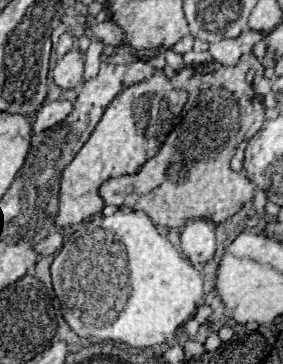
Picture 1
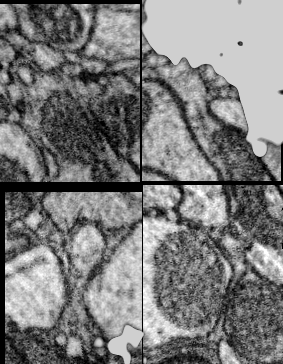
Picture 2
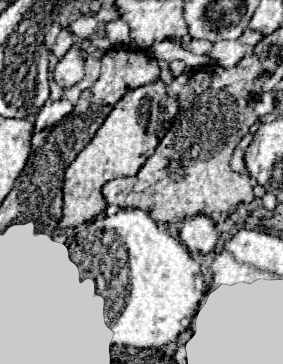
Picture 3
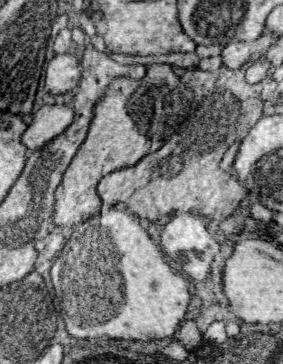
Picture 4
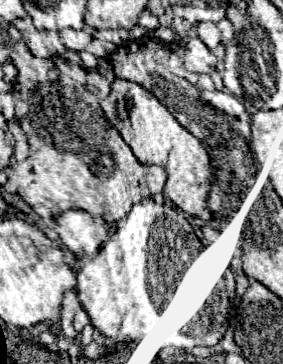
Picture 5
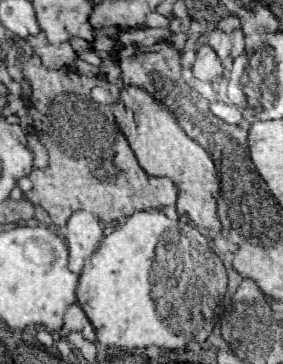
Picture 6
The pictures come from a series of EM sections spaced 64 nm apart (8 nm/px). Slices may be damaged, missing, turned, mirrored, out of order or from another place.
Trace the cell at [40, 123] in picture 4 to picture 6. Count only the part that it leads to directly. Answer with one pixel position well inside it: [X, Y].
[230, 114]

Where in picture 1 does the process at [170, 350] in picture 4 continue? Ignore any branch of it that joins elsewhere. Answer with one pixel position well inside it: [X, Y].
[174, 356]

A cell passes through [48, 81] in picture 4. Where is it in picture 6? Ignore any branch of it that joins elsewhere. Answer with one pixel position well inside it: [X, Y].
[208, 68]

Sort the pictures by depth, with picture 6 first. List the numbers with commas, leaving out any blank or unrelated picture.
6, 5, 3, 1, 2, 4

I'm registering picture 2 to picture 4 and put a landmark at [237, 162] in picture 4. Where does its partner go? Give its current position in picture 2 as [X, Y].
[45, 169]

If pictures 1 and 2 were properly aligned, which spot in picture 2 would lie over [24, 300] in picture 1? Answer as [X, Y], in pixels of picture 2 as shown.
[253, 298]

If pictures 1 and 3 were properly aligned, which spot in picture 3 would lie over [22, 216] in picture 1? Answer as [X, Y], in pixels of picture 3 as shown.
[24, 217]

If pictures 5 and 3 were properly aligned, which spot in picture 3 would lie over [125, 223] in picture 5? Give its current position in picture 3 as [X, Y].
[158, 226]

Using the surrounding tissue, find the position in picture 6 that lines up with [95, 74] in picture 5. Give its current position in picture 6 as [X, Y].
[104, 79]

